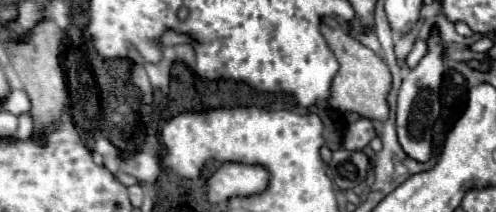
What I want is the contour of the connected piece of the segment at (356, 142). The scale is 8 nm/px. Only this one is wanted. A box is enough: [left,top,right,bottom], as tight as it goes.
[343,118,375,150]

